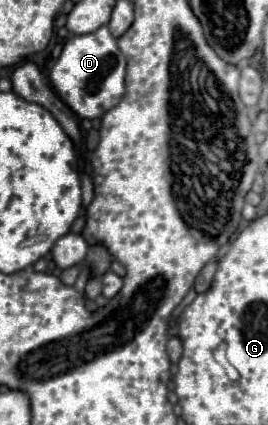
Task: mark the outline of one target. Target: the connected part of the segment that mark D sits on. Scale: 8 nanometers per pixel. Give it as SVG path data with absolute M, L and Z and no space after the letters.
M107 27L87 35L73 35L65 41L65 47L57 63L49 71L49 79L59 97L79 115L97 119L119 103L125 95L125 57L117 47L117 41Z

